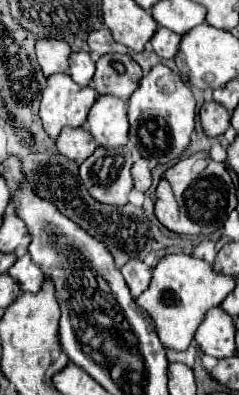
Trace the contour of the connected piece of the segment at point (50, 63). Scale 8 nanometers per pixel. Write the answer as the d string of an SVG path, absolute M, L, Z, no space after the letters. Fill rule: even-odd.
M38 39L36 41L36 57L44 71L44 75L66 73L68 71L68 57L70 45L62 39Z

